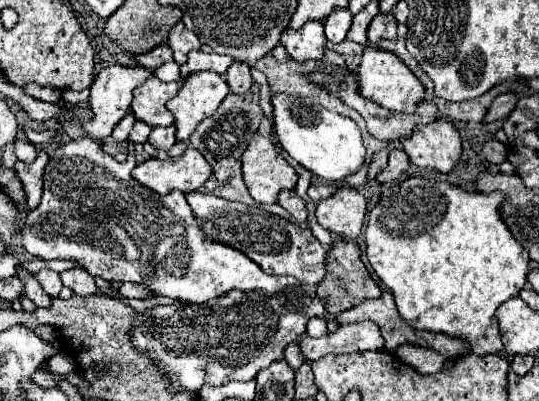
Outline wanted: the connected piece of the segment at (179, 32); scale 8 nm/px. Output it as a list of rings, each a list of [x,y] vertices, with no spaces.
[[[178,22],[176,28],[172,28],[170,38],[168,38],[168,44],[170,44],[170,48],[174,52],[174,60],[178,64],[184,64],[186,62],[186,54],[190,50],[198,50],[200,48],[200,40],[190,30],[186,30],[182,22]]]

